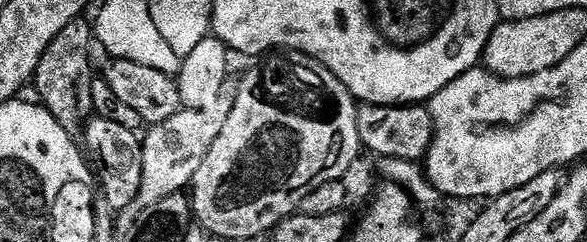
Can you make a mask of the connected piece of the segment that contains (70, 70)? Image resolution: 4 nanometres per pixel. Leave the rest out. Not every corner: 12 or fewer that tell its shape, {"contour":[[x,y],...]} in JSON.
{"contour":[[75,18],[33,78],[38,102],[70,133],[83,123],[77,87],[92,26]]}

